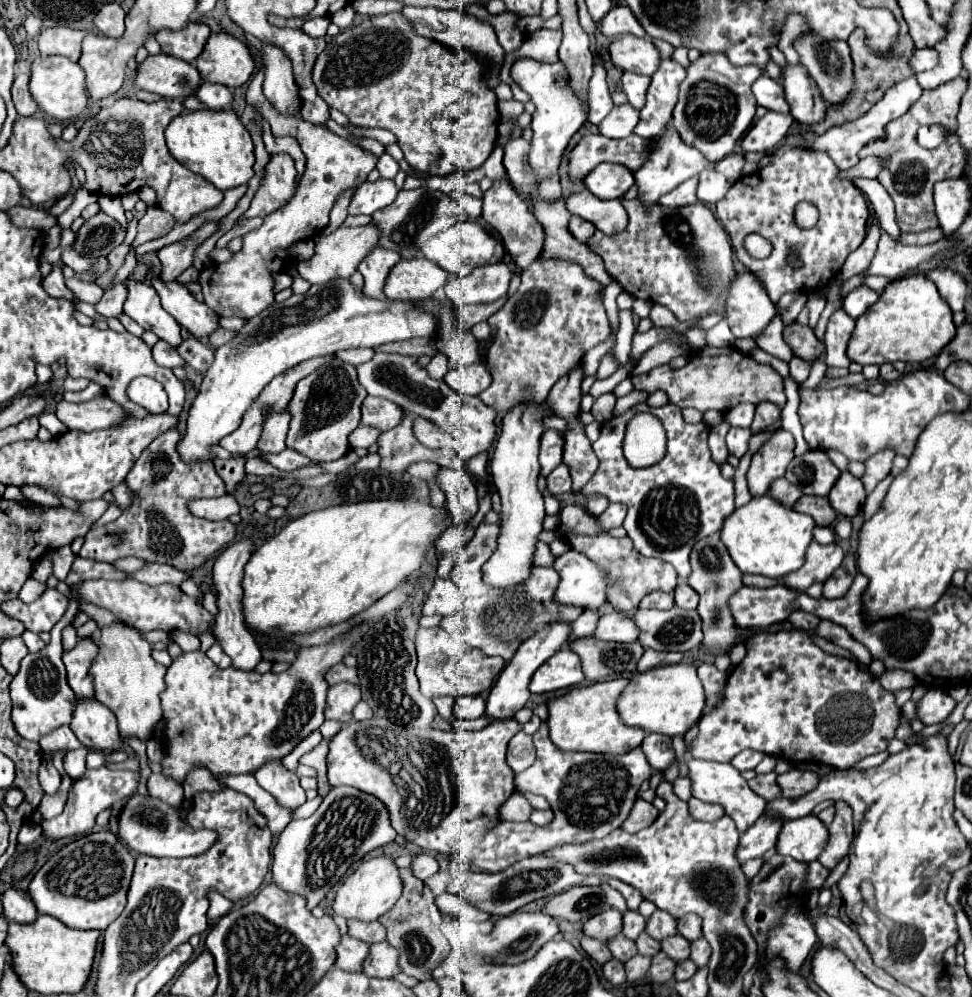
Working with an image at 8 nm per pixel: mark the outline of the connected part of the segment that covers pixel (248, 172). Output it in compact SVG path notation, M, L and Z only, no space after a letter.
M185 110L167 126L165 138L169 152L177 158L177 162L203 176L221 192L247 184L255 176L251 136L233 110Z

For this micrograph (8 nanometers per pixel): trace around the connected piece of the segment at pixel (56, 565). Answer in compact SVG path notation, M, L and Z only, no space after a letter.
M70 545L63 546L51 552L53 558L53 575L60 581L64 581L71 570L71 566L76 558Z

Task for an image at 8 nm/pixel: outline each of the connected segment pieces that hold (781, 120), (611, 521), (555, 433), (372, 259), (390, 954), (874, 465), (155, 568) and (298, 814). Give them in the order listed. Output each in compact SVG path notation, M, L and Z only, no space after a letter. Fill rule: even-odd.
M767 112L743 136L741 148L745 152L771 152L785 138L785 134L787 134L791 124L793 124L793 116L791 114Z
M609 504L607 510L603 514L599 514L595 520L599 526L603 526L603 530L611 530L623 524L625 520L625 506L623 504Z
M545 430L541 436L541 476L547 476L563 456L563 436L559 430Z
M373 248L371 254L359 264L359 272L365 278L363 292L371 298L387 300L387 296L383 294L383 284L387 280L387 274L397 262L399 262L399 254L395 254L393 250Z
M379 942L369 948L367 958L363 960L363 972L371 978L393 978L399 970L397 950L387 942Z
M887 448L883 452L877 452L875 456L871 456L865 462L867 470L865 470L865 476L863 476L863 484L865 484L867 492L873 492L873 488L891 472L893 458L895 458L895 452Z
M147 562L141 570L133 572L133 574L127 574L135 580L141 580L145 584L163 584L163 582L173 582L173 584L181 584L185 578L189 578L185 572L179 572L171 566L165 566L165 564L157 564L157 562Z
M315 796L313 800L307 800L303 806L300 806L293 814L293 820L299 819L299 818L307 818L315 812L315 808L319 806L323 802L323 796ZM319 798L319 800L317 800Z

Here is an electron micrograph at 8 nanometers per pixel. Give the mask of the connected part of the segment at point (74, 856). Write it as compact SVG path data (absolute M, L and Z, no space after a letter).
M111 830L91 832L51 856L31 880L29 894L39 914L49 914L77 930L105 930L127 904L133 864L133 856Z

